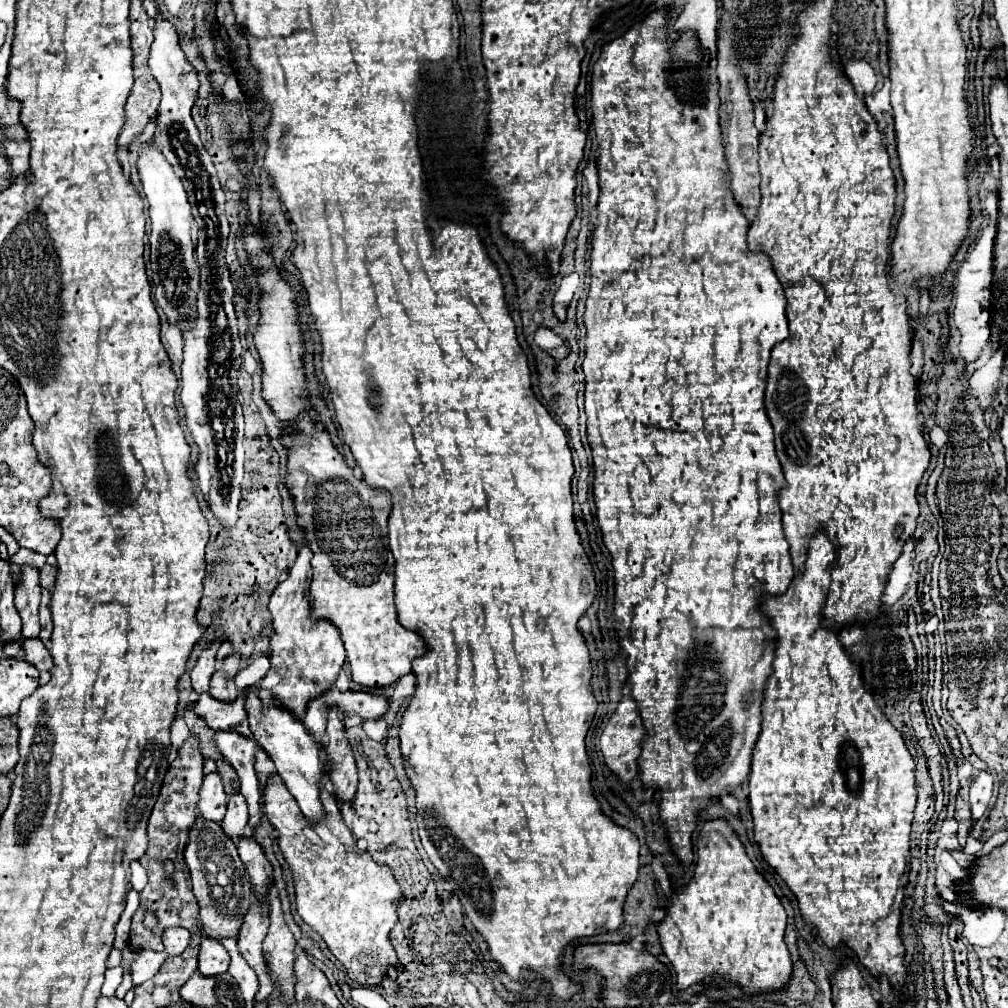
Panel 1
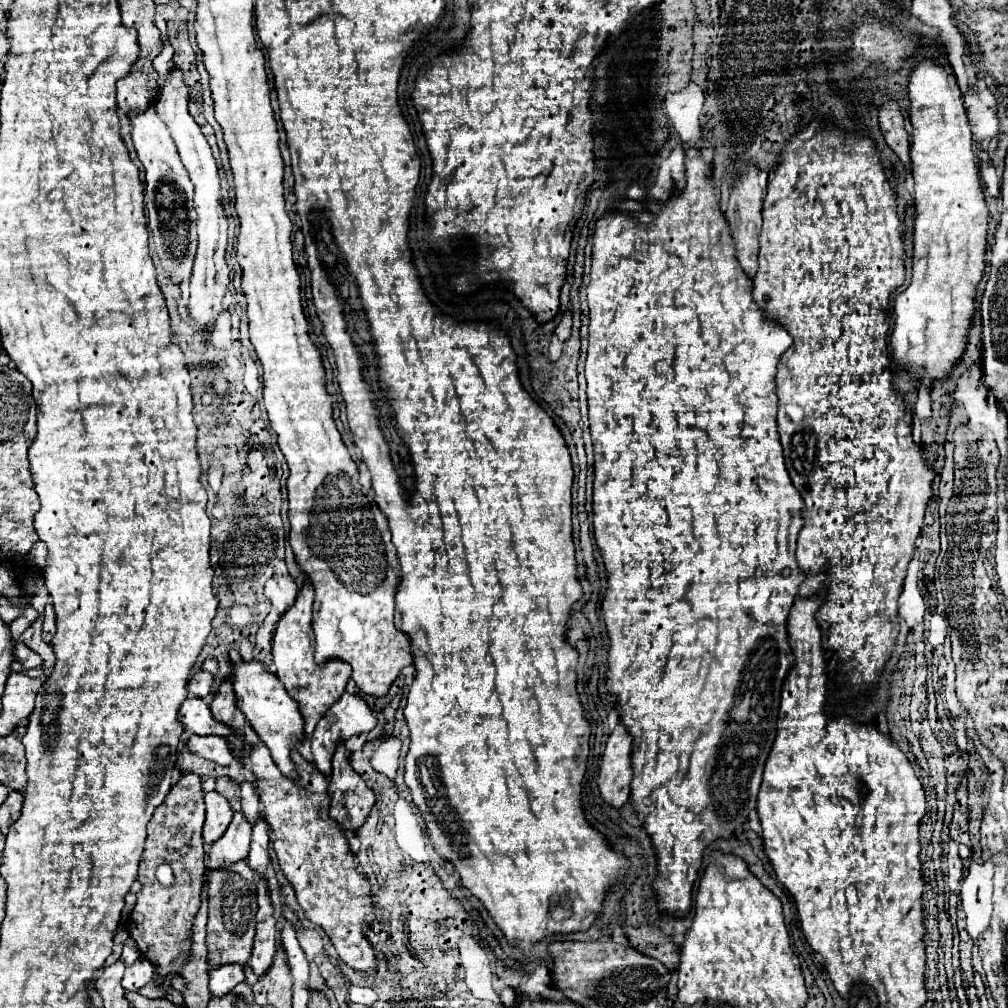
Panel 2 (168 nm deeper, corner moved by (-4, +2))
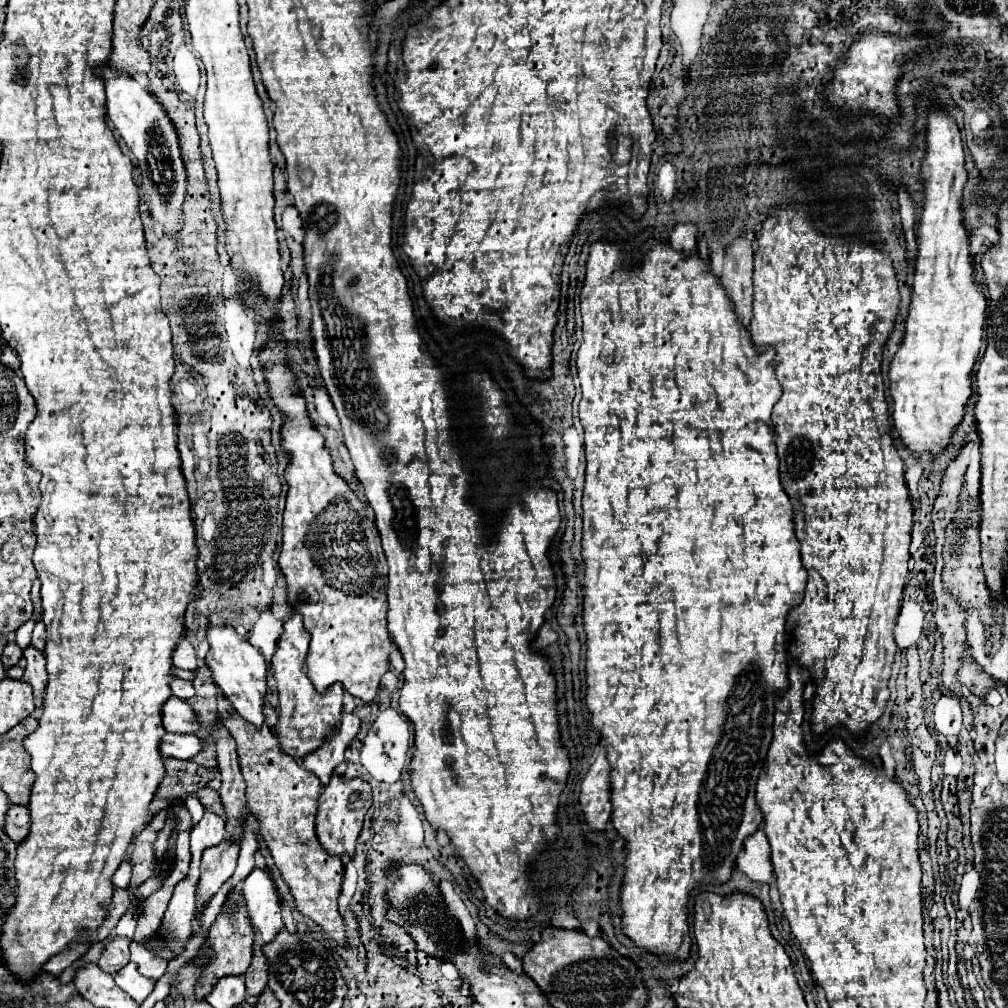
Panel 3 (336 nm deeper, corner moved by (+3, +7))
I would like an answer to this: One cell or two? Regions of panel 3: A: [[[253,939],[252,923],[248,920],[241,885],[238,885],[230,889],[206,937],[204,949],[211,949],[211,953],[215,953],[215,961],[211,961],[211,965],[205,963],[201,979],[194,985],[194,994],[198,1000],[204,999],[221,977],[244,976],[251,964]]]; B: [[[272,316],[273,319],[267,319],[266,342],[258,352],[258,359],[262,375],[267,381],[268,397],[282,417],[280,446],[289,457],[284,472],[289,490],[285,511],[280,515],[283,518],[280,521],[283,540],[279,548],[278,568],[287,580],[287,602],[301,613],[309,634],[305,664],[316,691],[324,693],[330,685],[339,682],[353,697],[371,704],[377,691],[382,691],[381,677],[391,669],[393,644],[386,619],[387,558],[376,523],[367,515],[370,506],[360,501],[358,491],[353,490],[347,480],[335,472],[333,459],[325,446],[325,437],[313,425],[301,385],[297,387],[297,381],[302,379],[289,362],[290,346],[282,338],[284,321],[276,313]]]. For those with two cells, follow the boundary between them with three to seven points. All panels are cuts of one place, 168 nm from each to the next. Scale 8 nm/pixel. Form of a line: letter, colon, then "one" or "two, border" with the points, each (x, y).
A: one
B: one

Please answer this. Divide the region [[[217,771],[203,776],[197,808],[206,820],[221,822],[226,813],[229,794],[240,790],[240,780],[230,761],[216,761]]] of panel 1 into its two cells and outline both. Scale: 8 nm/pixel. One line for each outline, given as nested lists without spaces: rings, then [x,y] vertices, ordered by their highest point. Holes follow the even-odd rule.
[[[221,759],[216,761],[216,764],[218,774],[222,777],[224,791],[226,791],[227,795],[238,792],[241,786],[240,780],[233,765],[230,765],[230,761]]]
[[[218,771],[203,776],[197,808],[206,820],[221,822],[226,813],[229,795],[224,791],[222,777]]]

